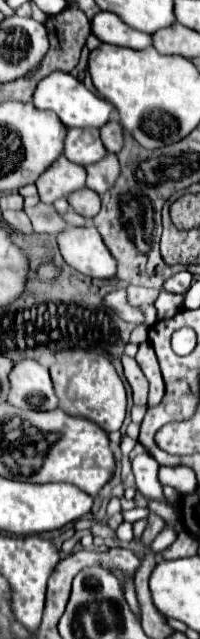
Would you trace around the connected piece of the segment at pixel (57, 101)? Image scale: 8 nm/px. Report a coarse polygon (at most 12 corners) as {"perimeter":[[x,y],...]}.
{"perimeter":[[67,72],[35,88],[33,104],[67,128],[101,128],[113,106]]}

